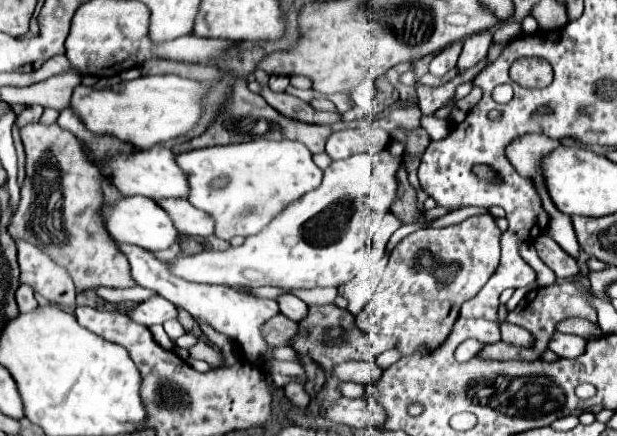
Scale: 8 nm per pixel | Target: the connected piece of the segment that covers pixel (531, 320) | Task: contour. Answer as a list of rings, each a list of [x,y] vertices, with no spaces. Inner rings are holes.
[[[564,281],[564,283],[556,283],[552,287],[538,287],[528,291],[528,295],[520,301],[520,305],[508,313],[506,321],[524,327],[526,331],[532,333],[534,337],[534,345],[532,347],[518,347],[514,343],[506,343],[506,341],[498,341],[494,345],[486,345],[484,347],[484,359],[492,359],[492,361],[508,361],[508,359],[522,359],[522,361],[536,361],[540,359],[540,355],[546,351],[548,345],[548,337],[556,331],[556,323],[566,319],[566,317],[584,317],[590,323],[596,323],[596,311],[588,305],[588,297],[590,291],[578,287],[576,281]]]

